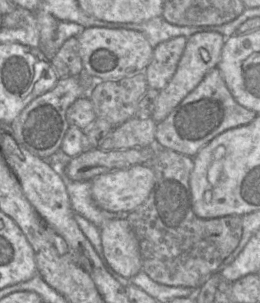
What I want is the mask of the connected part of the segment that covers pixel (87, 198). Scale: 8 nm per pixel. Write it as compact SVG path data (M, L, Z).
M67 181L66 189L71 207L98 228L110 219L126 218L129 212L109 212L96 206L92 199L91 181Z

